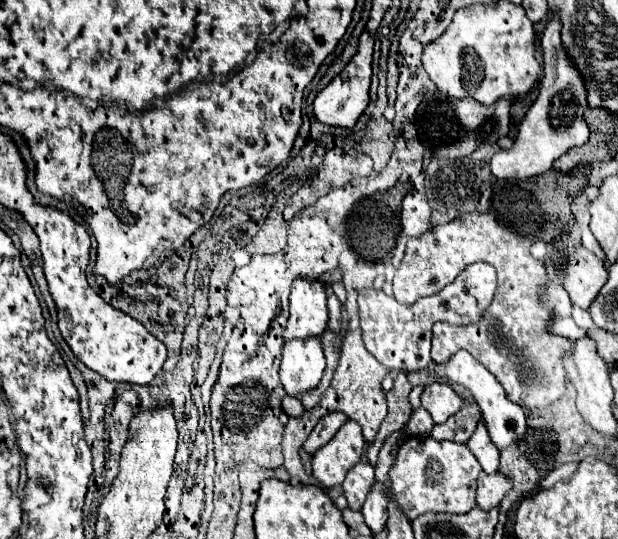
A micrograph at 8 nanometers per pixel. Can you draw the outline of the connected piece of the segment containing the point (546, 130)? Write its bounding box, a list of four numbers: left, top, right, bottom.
[490,20,590,180]

